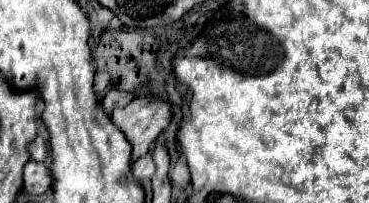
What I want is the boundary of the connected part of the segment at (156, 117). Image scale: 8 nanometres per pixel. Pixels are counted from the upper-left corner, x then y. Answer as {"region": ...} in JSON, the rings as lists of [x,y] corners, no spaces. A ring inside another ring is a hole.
{"region":[[[138,97],[136,101],[132,101],[126,107],[118,107],[112,111],[112,123],[126,135],[126,139],[132,143],[132,163],[140,157],[144,157],[154,141],[158,139],[158,135],[168,127],[170,119],[172,119],[172,103],[160,97]]]}

